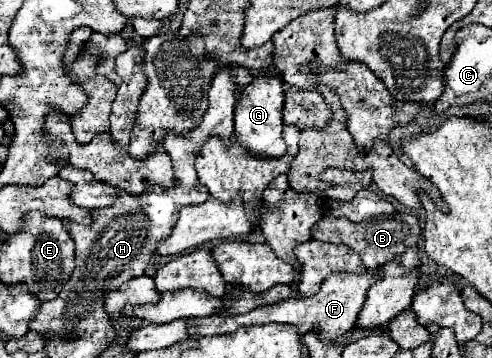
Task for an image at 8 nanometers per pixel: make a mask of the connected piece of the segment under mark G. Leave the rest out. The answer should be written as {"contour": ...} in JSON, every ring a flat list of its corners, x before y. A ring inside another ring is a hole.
{"contour":[[256,74,248,86,242,88,236,102,236,138,256,156,282,156,286,144,282,140,282,102,284,80,280,74]]}

